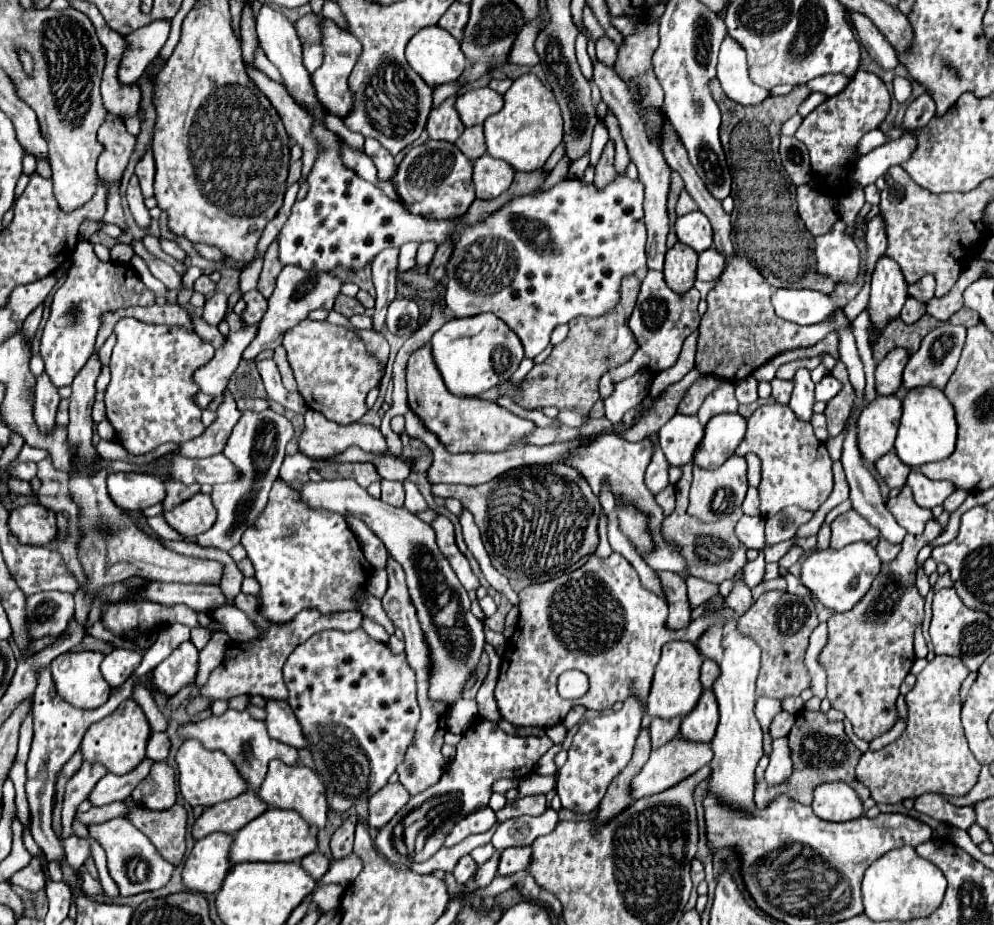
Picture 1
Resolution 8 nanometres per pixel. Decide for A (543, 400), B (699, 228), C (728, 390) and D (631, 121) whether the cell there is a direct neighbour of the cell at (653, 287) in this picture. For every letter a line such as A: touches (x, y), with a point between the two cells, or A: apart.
A: touches (632, 334)
B: apart
C: apart
D: touches (656, 270)

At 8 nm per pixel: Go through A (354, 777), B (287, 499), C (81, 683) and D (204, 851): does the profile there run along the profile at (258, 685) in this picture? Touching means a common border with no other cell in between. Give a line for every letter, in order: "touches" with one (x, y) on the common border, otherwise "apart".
A: touches (300, 644)
B: touches (298, 613)
C: apart
D: apart

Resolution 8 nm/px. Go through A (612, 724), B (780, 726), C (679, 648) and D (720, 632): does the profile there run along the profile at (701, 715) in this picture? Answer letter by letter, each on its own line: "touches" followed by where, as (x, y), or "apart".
A: apart
B: apart
C: touches (695, 704)
D: touches (718, 714)

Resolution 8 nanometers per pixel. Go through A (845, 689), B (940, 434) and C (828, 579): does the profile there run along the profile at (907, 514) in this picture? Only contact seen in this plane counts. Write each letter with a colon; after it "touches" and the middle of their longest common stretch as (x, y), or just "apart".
A: touches (923, 530)
B: apart
C: apart

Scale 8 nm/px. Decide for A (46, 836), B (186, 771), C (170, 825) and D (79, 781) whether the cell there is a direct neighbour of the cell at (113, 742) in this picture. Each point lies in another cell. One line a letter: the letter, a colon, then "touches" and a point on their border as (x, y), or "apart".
A: touches (102, 718)
B: apart
C: apart
D: touches (97, 762)

